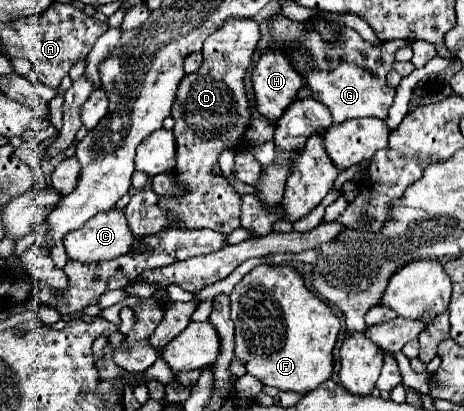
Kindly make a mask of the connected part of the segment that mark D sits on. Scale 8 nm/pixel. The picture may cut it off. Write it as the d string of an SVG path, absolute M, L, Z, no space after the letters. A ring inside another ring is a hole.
M229 18L225 24L205 40L203 44L203 64L197 72L187 74L181 80L181 86L177 90L177 100L173 104L173 118L175 118L175 140L177 140L177 180L187 188L187 194L181 198L159 198L161 208L169 214L177 214L179 222L175 228L211 228L211 230L230 234L235 228L239 228L239 212L241 212L241 196L233 190L233 186L227 182L225 176L213 176L211 166L219 160L219 154L223 150L235 150L237 140L245 134L251 112L249 112L249 100L245 94L245 72L251 64L253 50L259 40L259 24L253 18Z

